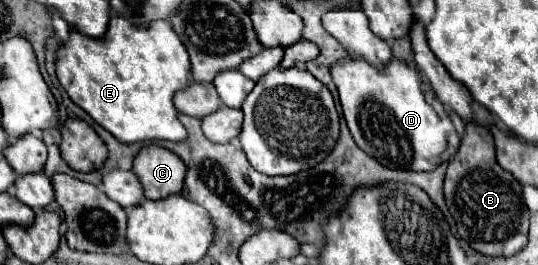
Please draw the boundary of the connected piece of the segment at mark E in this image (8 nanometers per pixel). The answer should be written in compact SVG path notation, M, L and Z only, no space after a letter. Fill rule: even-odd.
M111 18L103 38L89 38L71 30L69 42L57 52L57 78L69 98L123 144L187 140L173 96L189 88L191 62L187 48L167 20L139 28L129 20Z

